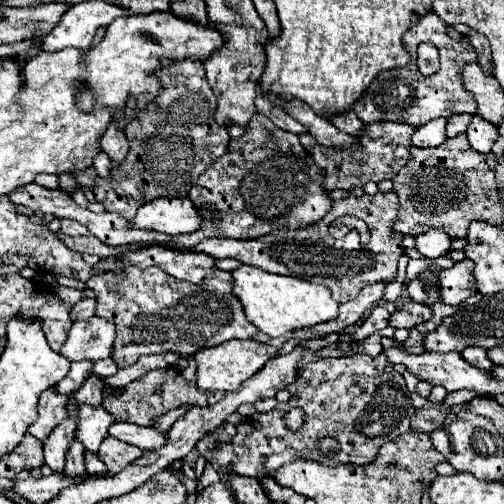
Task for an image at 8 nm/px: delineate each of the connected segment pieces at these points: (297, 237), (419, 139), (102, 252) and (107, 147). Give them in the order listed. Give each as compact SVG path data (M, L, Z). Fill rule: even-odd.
M378 191L376 195L362 195L360 199L356 197L346 197L346 199L338 199L334 201L332 209L326 213L326 217L322 217L320 221L316 221L314 225L306 227L306 229L288 229L288 231L276 231L270 233L266 237L258 237L258 239L248 239L248 241L236 241L236 239L208 239L198 243L194 249L208 253L212 257L218 259L236 259L240 263L248 263L254 267L260 267L268 273L278 273L278 275L292 275L298 279L306 279L310 283L320 283L326 285L332 291L332 299L336 299L338 303L346 303L352 301L360 289L368 283L378 283L378 281L392 281L396 275L396 263L400 259L400 255L404 253L404 245L402 233L396 233L392 229L392 223L396 223L396 213L398 213L398 197L394 191L382 193ZM342 215L356 215L360 217L372 237L366 245L342 245L342 241L338 239L330 239L328 235L328 225L342 217Z
M446 117L430 121L428 125L422 125L416 129L416 133L412 135L412 143L416 147L436 147L442 145L442 141L446 141Z
M60 231L56 233L70 249L74 249L74 251L78 251L78 253L94 253L94 255L98 255L98 257L102 257L102 259L106 259L106 257L120 257L120 255L124 255L128 249L132 249L132 247L116 247L116 249L112 249L112 247L108 247L108 245L104 245L98 237L94 237L94 235L84 235L84 237L68 237L68 235L62 235Z
M108 127L100 139L100 147L114 163L124 163L126 153L128 153L128 141L126 141L124 131L116 127Z

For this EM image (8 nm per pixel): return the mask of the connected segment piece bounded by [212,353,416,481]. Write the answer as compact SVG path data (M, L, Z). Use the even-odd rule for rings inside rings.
M360 353L304 365L288 391L290 401L286 405L278 405L268 413L254 413L236 427L238 433L232 443L224 443L212 451L214 461L224 471L232 463L236 473L260 481L292 461L316 461L326 467L346 463L366 465L376 459L378 449L386 441L394 441L410 429L410 419L416 411L404 377L396 371L378 371L374 359ZM292 407L306 411L300 433L292 433L282 423L282 417Z

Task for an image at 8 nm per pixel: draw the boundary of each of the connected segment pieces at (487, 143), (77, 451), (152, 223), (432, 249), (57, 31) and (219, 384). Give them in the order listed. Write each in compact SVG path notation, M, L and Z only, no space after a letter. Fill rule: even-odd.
M476 115L476 117L472 119L466 135L468 135L470 145L472 145L478 153L482 153L482 155L488 155L488 153L492 151L492 145L494 145L496 139L500 137L498 127L492 125L492 123L488 123L488 121L484 121L480 115Z
M72 443L72 447L68 449L64 475L66 477L82 477L82 475L86 475L86 467L84 467L84 447L80 443Z
M160 197L144 203L130 225L136 229L154 229L158 233L176 235L196 231L200 227L200 217L188 197Z
M430 229L416 237L416 249L428 259L438 259L452 251L452 239L440 229Z
M82 1L72 5L58 25L44 37L44 51L60 51L64 47L78 47L88 51L92 47L92 37L98 27L110 25L114 19L124 17L122 7L104 1Z
M232 339L226 341L222 345L216 347L208 347L208 349L200 349L194 359L198 363L198 377L196 377L196 385L200 391L236 391L246 379L250 379L254 373L258 373L266 361L270 361L272 357L276 357L278 349L268 345L268 343L260 343L256 339Z

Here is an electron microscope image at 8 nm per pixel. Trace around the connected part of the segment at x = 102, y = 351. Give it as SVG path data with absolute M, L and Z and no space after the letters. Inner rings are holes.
M90 317L84 321L74 321L68 339L62 347L62 355L70 361L82 359L104 359L112 353L112 341L116 339L116 327L108 319Z

